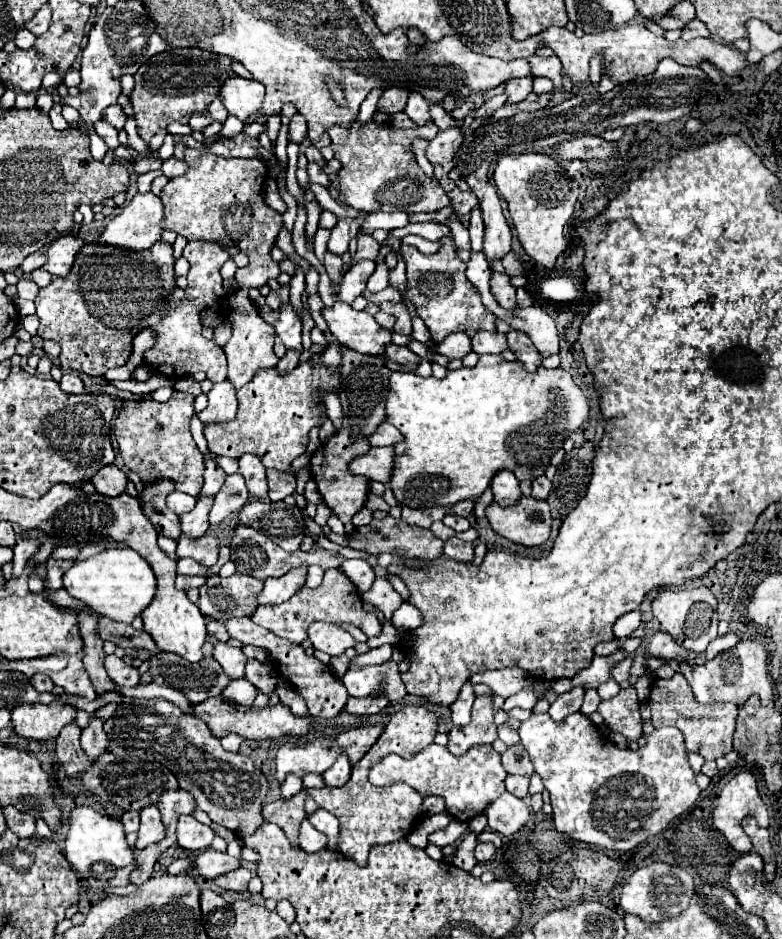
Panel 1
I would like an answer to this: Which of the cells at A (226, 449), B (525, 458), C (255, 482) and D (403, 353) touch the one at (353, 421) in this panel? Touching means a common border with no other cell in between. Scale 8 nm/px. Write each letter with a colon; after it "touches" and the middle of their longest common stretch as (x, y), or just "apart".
A: touches (339, 380)
B: touches (388, 391)
C: apart
D: touches (396, 361)

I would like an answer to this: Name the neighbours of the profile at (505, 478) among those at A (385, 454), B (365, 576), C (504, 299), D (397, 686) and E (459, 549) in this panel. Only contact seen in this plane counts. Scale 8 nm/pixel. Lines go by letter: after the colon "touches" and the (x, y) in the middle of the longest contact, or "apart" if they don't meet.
A: apart
B: apart
C: apart
D: apart
E: apart

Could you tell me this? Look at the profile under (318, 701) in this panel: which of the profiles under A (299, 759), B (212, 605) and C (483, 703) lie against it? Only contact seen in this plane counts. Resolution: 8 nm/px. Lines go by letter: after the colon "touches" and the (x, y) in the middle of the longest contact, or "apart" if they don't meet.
A: apart
B: touches (236, 615)
C: apart

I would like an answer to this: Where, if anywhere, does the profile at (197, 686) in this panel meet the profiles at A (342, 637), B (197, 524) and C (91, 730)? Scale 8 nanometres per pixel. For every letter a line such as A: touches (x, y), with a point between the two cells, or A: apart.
A: apart
B: apart
C: apart

